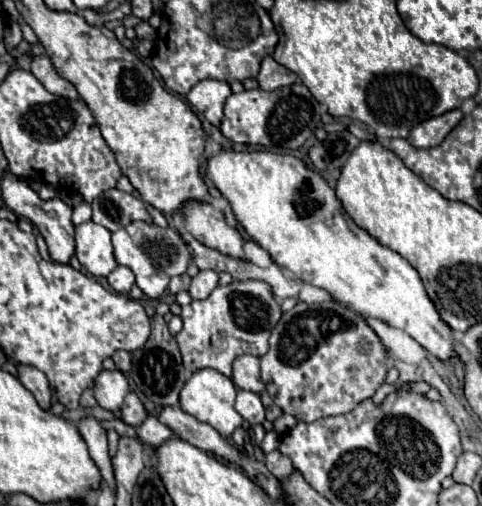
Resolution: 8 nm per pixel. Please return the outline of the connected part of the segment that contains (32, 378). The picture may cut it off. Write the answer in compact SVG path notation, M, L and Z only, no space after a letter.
M18 363L16 369L18 369L20 383L36 397L38 405L42 409L50 409L50 397L52 397L52 393L50 393L46 375L42 371L38 371L36 367L32 367L32 365L20 365Z

